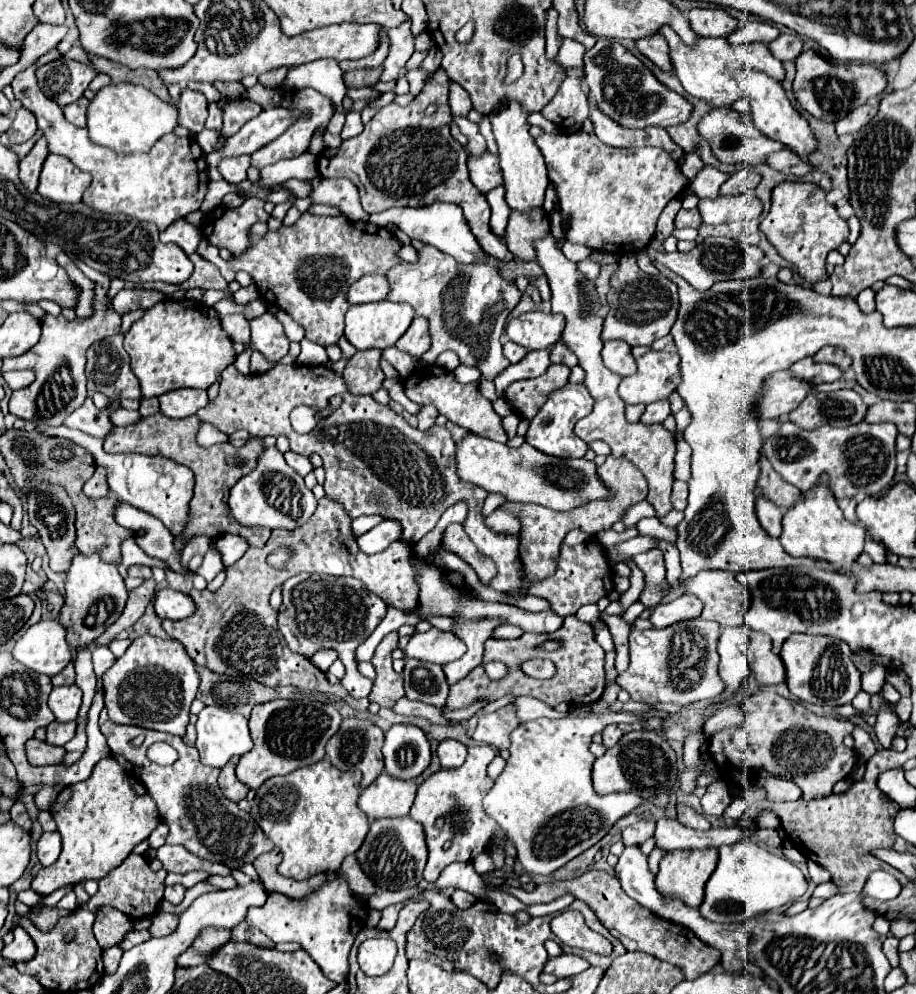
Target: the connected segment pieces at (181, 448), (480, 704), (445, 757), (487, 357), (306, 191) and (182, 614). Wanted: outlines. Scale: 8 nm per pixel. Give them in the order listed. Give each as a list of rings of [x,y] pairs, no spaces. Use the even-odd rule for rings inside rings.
[[[154,414],[154,416],[146,416],[146,418],[140,418],[136,424],[130,424],[130,426],[116,426],[108,438],[104,440],[104,450],[106,452],[140,452],[140,454],[146,454],[146,456],[166,456],[178,464],[184,464],[188,466],[192,472],[194,472],[194,478],[196,478],[196,486],[194,486],[194,498],[190,502],[190,524],[186,528],[186,536],[208,536],[208,538],[216,538],[220,534],[238,534],[238,536],[244,536],[248,540],[250,546],[264,546],[266,540],[270,538],[270,528],[260,528],[260,526],[240,526],[234,518],[232,518],[232,512],[230,512],[230,506],[228,506],[228,494],[230,494],[230,488],[242,478],[246,476],[248,468],[256,468],[256,462],[264,450],[264,442],[260,438],[250,438],[246,442],[246,446],[242,448],[234,448],[232,444],[224,442],[224,444],[214,444],[210,448],[204,448],[196,442],[196,434],[198,434],[198,428],[200,428],[200,418],[196,416],[190,416],[190,418],[184,418],[184,420],[174,420],[174,418],[168,418],[164,414]],[[230,454],[236,454],[242,456],[246,460],[246,466],[242,468],[230,468],[226,464],[226,456]]]
[[[478,700],[478,702],[474,702],[474,704],[470,704],[470,706],[466,706],[466,708],[462,708],[462,710],[442,710],[442,714],[444,714],[444,718],[446,720],[450,720],[450,722],[468,722],[478,710],[482,710],[484,706],[488,704],[488,700]]]
[[[442,740],[438,746],[438,758],[442,768],[458,768],[466,760],[466,746],[458,740]]]
[[[426,244],[418,250],[416,262],[400,262],[392,266],[388,280],[392,282],[388,300],[410,304],[418,316],[426,316],[430,322],[432,348],[420,358],[424,364],[434,364],[442,352],[454,350],[462,364],[478,366],[484,380],[492,380],[510,364],[502,354],[500,336],[504,332],[506,318],[520,302],[522,292],[518,292],[512,280],[506,280],[498,272],[492,258],[486,262],[460,264],[452,256],[446,256]]]
[[[288,180],[284,182],[284,188],[292,190],[298,198],[308,198],[312,194],[312,186],[306,180]]]
[[[162,588],[154,596],[154,610],[162,620],[182,620],[194,614],[194,602],[188,594],[176,592],[172,588]]]

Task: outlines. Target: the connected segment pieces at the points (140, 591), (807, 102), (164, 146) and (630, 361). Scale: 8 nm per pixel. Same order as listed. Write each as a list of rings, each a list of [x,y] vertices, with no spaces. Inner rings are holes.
[[[152,578],[146,580],[142,586],[134,588],[128,596],[128,604],[126,604],[122,616],[98,638],[98,642],[100,644],[110,644],[122,630],[128,630],[144,614],[144,610],[150,604],[154,592],[156,592],[156,582]]]
[[[806,50],[796,58],[796,78],[794,78],[794,94],[800,106],[812,114],[814,118],[826,122],[838,122],[854,108],[868,102],[868,98],[878,96],[886,88],[886,74],[872,64],[844,64],[844,62],[828,62],[814,50]]]
[[[32,64],[30,68],[16,74],[16,78],[12,80],[14,94],[24,108],[34,112],[38,128],[48,138],[50,152],[66,156],[82,172],[92,174],[92,184],[82,196],[88,206],[98,212],[122,212],[138,220],[156,222],[158,230],[166,230],[174,220],[184,218],[200,208],[204,196],[198,196],[198,192],[204,186],[206,156],[196,144],[196,140],[168,134],[160,138],[160,142],[156,142],[146,154],[118,154],[106,146],[98,146],[88,138],[86,128],[76,128],[68,124],[62,114],[62,108],[54,100],[44,96],[44,92],[36,84],[36,68],[38,66]]]
[[[608,340],[602,348],[602,360],[606,368],[614,370],[620,376],[630,376],[636,372],[634,356],[624,340]]]

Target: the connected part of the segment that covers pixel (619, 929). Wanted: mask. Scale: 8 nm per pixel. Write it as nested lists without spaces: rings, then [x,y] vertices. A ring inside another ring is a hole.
[[[590,870],[574,880],[558,880],[558,882],[548,882],[548,884],[538,884],[532,892],[524,892],[522,888],[516,886],[502,885],[500,890],[514,894],[518,900],[522,900],[524,904],[542,904],[542,902],[552,902],[568,892],[572,892],[578,900],[586,902],[594,914],[598,916],[598,920],[608,928],[608,932],[618,938],[628,952],[646,952],[652,954],[664,962],[676,964],[684,970],[686,978],[698,978],[704,972],[708,972],[712,966],[716,966],[720,962],[720,952],[704,942],[700,942],[696,938],[696,934],[692,934],[692,930],[684,928],[684,926],[676,926],[674,922],[668,922],[664,918],[654,916],[650,910],[646,910],[644,906],[640,906],[636,900],[632,900],[620,886],[618,878],[610,876],[608,872],[602,870]]]

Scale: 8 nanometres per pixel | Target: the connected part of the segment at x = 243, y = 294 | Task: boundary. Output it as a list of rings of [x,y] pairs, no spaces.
[[[250,284],[248,288],[240,288],[240,290],[234,294],[234,298],[236,298],[238,304],[248,304],[250,300],[256,300],[256,298],[258,298],[258,290],[256,290],[254,284]]]

